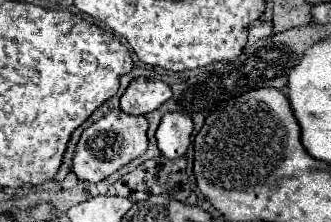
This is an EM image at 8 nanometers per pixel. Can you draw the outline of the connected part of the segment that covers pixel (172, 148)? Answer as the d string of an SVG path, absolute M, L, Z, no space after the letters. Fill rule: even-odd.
M180 111L166 113L156 131L160 153L168 159L184 157L190 147L192 131L194 131L194 123L188 115L180 113Z

